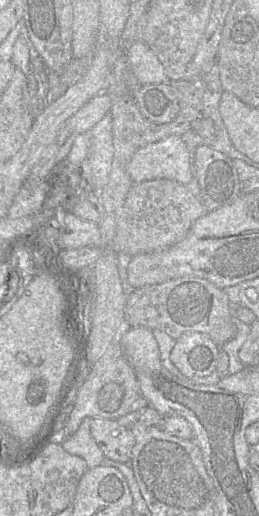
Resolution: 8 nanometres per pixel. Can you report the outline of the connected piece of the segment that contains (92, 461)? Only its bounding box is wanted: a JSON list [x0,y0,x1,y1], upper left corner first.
[61,417,104,469]

